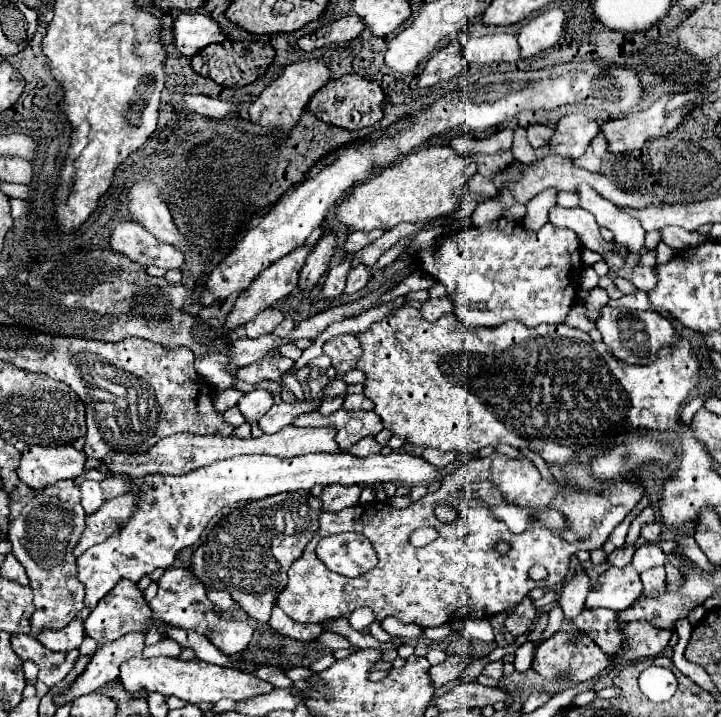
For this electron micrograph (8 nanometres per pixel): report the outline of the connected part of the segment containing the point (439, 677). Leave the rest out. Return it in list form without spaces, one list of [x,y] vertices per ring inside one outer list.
[[[448,656],[442,664],[432,666],[428,670],[428,678],[430,678],[432,688],[436,690],[436,688],[440,688],[440,686],[444,686],[448,682],[454,682],[460,676],[462,670],[464,670],[464,662],[458,660],[456,656]]]

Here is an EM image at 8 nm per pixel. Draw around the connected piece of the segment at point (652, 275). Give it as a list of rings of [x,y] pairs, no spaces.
[[[634,266],[632,270],[632,280],[630,282],[641,291],[651,291],[657,283],[657,273],[654,267],[642,268],[642,266]]]

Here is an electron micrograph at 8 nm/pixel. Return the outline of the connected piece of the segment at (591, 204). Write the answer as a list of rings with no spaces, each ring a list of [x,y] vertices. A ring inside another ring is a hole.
[[[580,184],[576,188],[576,194],[580,198],[578,206],[588,210],[598,226],[606,226],[608,230],[614,232],[616,242],[626,244],[630,252],[640,252],[644,248],[644,228],[636,218],[632,218],[628,212],[620,210],[606,198],[602,198],[596,190],[592,190],[588,184]]]

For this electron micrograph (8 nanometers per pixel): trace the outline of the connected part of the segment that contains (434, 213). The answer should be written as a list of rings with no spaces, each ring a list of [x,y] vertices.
[[[448,146],[420,148],[410,152],[402,160],[398,158],[392,166],[378,170],[372,180],[356,184],[336,208],[336,220],[350,228],[370,232],[374,228],[388,230],[400,222],[420,222],[446,216],[456,208],[452,192],[466,184],[464,168],[464,158],[452,152]]]

